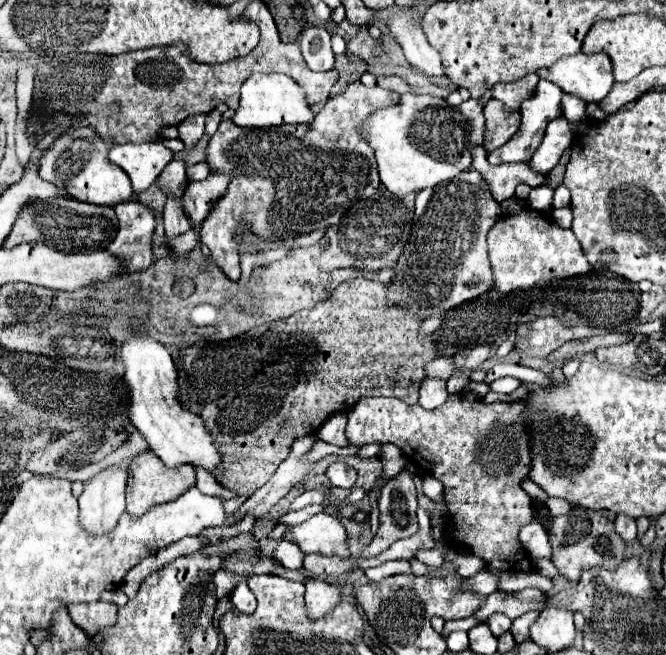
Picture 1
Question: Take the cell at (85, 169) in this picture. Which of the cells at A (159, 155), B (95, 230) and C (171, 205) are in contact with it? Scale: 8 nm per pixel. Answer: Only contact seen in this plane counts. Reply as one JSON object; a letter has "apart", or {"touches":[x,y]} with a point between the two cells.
{"A":{"touches":[122,169]},"B":{"touches":[88,202]},"C":"apart"}

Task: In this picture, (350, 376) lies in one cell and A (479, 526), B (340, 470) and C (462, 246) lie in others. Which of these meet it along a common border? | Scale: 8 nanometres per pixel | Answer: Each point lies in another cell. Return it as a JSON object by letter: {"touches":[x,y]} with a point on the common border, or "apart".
{"A":{"touches":[383,396]},"B":"apart","C":{"touches":[401,305]}}

